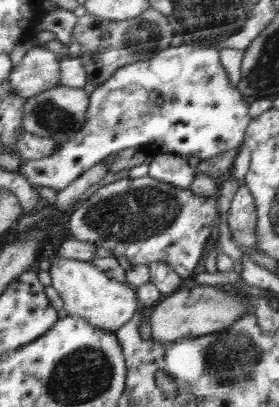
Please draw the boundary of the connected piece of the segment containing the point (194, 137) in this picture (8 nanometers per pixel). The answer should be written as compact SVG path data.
M173 44L171 48L157 52L149 60L126 64L103 84L98 85L89 96L86 121L79 132L59 137L58 149L51 156L39 160L23 160L20 171L33 188L48 186L56 191L65 190L68 184L95 167L100 160L124 148L144 146L163 154L176 153L187 157L197 156L200 160L212 159L243 144L243 136L247 134L247 126L253 117L250 100L240 93L240 89L231 85L220 63L217 49L196 44Z

